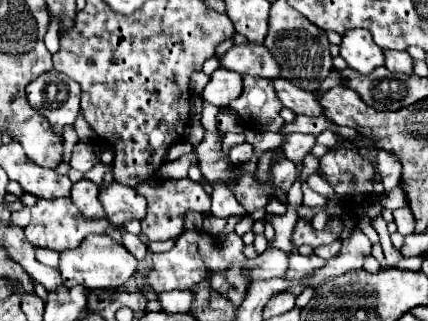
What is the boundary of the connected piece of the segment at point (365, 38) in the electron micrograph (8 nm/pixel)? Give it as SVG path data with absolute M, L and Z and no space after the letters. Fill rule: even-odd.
M364 29L348 31L348 35L344 35L340 55L352 69L360 73L372 73L376 67L384 65L382 49L372 43L372 35L368 35L368 31Z

